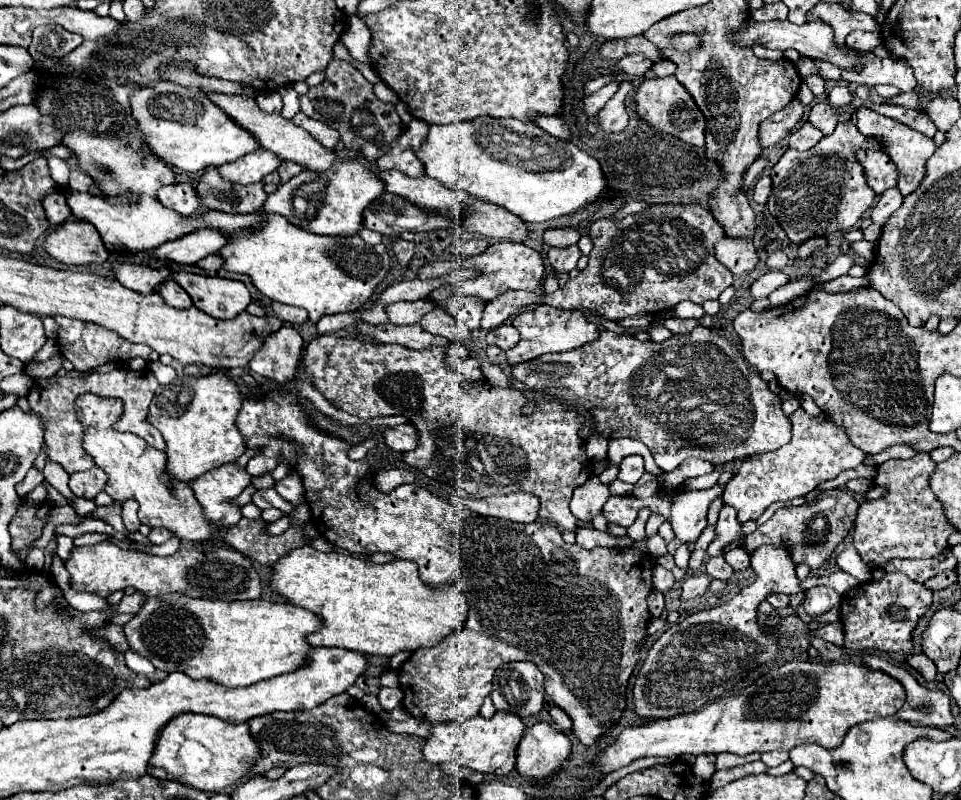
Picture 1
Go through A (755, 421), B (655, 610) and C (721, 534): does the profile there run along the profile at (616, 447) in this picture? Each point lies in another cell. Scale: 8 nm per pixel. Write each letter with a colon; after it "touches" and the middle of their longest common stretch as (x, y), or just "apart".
A: touches (644, 445)
B: apart
C: apart

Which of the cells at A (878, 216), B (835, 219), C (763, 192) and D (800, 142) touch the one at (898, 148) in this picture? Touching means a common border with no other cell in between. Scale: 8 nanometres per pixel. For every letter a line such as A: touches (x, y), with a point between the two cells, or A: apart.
A: touches (900, 191)
B: touches (871, 135)
C: apart
D: apart

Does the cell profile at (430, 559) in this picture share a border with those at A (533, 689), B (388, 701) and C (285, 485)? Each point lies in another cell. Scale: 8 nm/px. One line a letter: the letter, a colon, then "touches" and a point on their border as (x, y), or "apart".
A: touches (520, 661)
B: touches (404, 695)
C: touches (301, 484)

